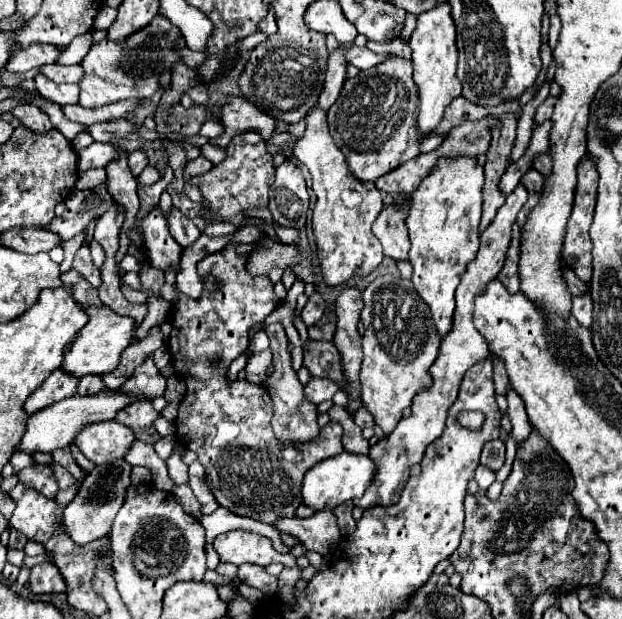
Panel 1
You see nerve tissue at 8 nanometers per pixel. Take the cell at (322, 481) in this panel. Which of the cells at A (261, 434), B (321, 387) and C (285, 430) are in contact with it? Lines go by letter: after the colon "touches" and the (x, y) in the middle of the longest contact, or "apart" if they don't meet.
A: touches (312, 467)
B: apart
C: apart

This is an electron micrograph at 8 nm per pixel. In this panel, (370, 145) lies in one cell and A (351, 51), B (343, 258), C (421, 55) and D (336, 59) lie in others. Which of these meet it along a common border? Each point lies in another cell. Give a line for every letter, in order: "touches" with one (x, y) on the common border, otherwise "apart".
A: touches (375, 65)
B: touches (343, 153)
C: touches (418, 100)
D: touches (338, 95)

